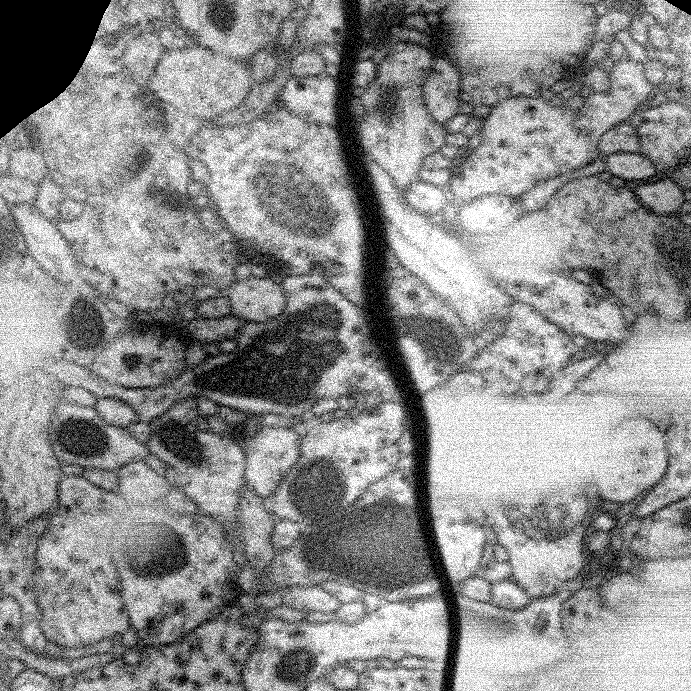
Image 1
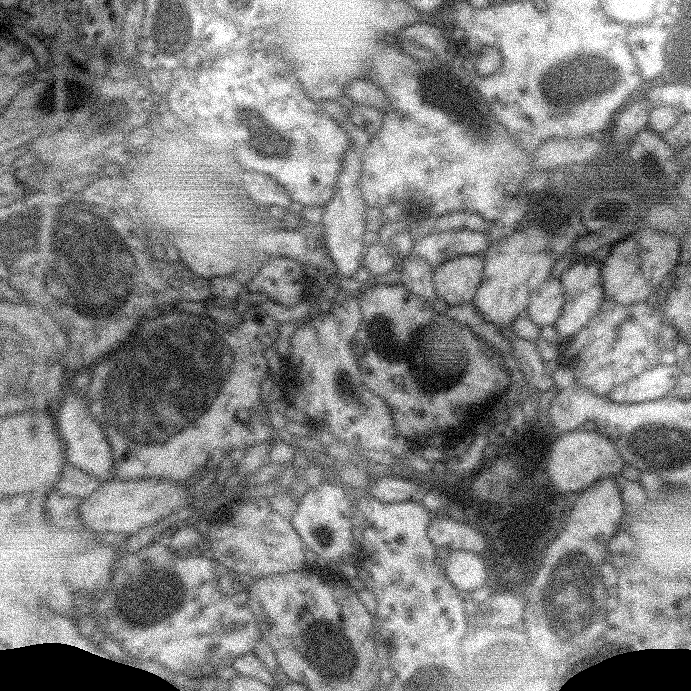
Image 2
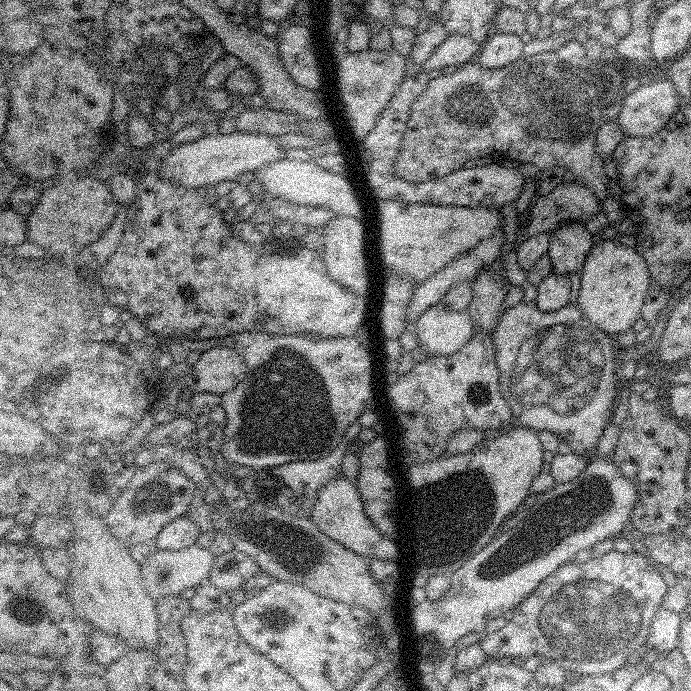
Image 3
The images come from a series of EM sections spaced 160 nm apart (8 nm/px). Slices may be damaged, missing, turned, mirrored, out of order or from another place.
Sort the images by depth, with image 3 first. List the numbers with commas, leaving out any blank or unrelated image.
3, 1, 2

